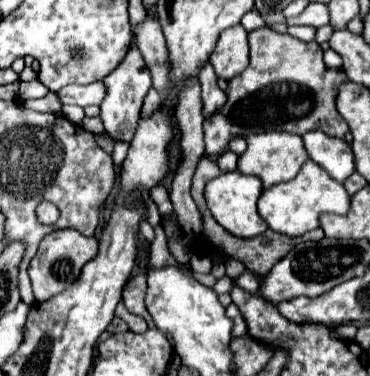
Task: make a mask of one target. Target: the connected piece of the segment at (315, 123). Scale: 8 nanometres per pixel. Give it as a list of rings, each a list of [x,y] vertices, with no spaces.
[[[259,28],[249,34],[251,64],[239,76],[229,80],[227,104],[209,120],[203,122],[205,128],[205,150],[209,154],[221,154],[233,136],[247,138],[249,134],[261,134],[269,130],[285,130],[291,134],[305,134],[309,130],[321,130],[327,136],[343,138],[349,128],[335,108],[335,96],[339,94],[339,84],[349,82],[343,68],[327,68],[323,62],[323,50],[317,42],[301,42],[289,34],[279,34],[271,28]]]

